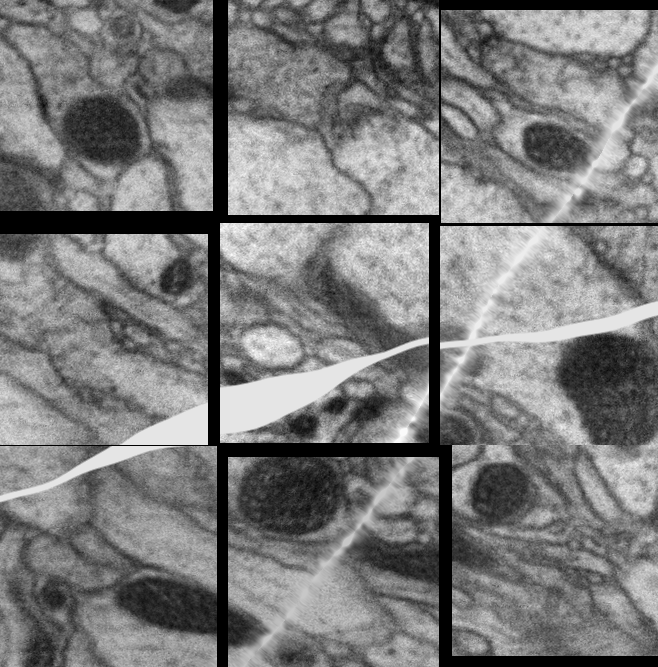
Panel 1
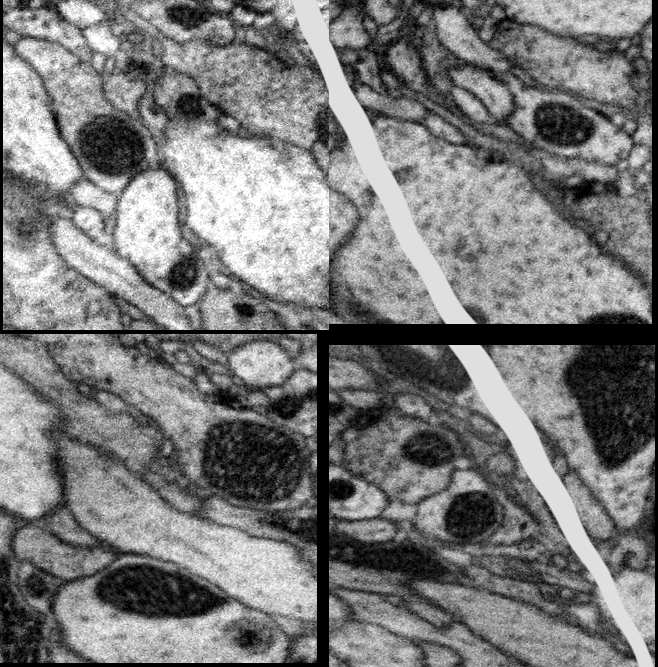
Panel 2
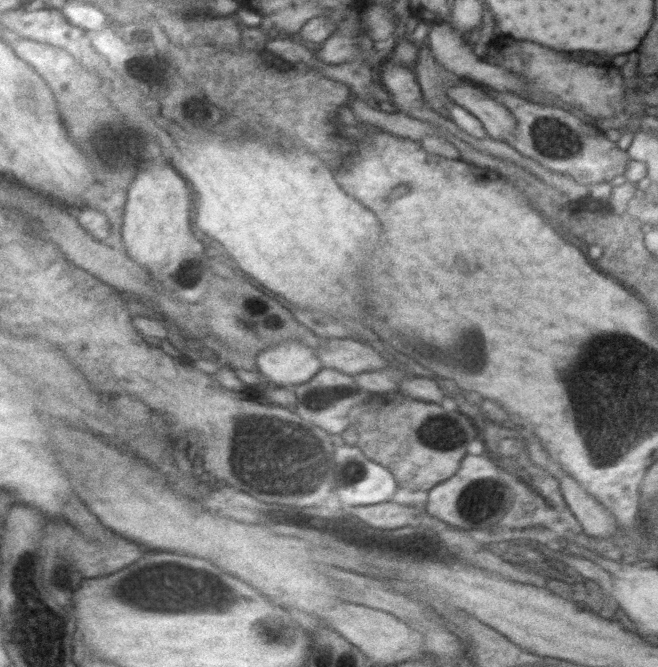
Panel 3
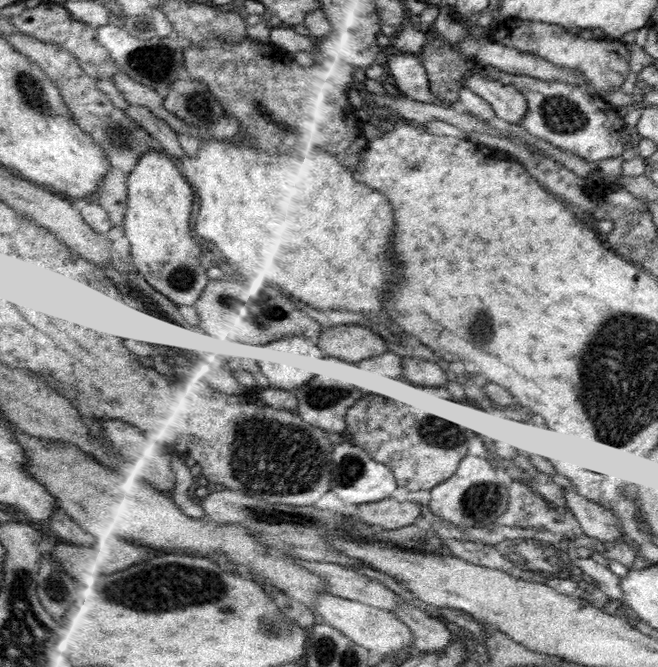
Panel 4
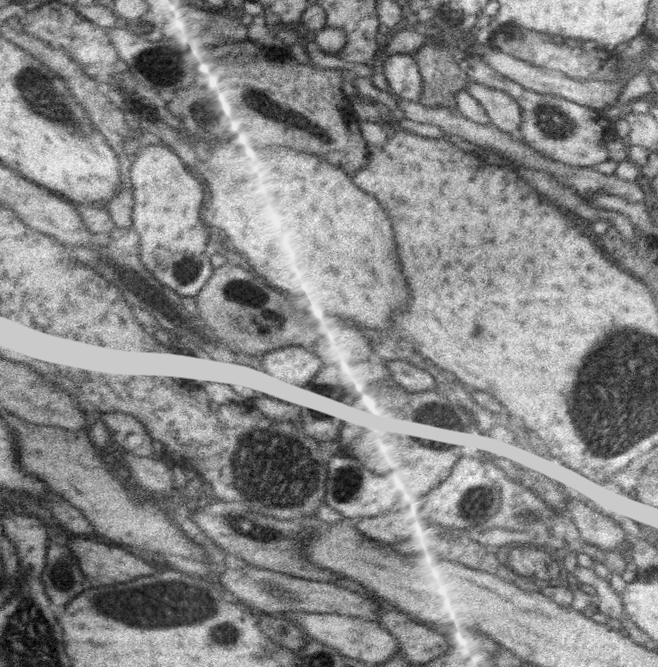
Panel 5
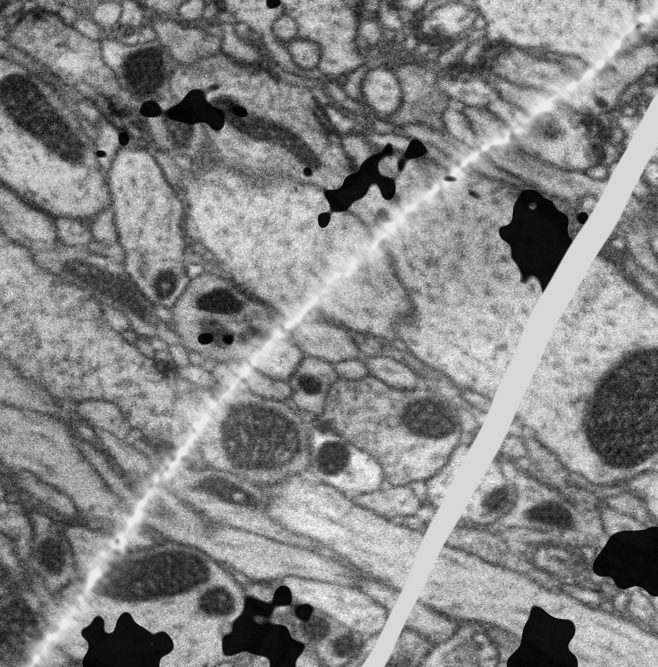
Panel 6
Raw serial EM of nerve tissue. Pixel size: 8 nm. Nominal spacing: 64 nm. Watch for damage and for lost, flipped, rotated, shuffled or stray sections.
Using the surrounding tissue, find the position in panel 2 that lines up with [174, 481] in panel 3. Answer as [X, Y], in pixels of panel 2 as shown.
[149, 483]

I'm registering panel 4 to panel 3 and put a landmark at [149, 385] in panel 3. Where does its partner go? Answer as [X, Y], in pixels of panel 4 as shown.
[141, 406]

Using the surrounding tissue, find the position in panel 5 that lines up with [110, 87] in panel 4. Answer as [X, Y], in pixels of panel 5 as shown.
[114, 88]

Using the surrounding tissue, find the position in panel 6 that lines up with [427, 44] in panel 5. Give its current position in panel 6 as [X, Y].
[411, 61]

